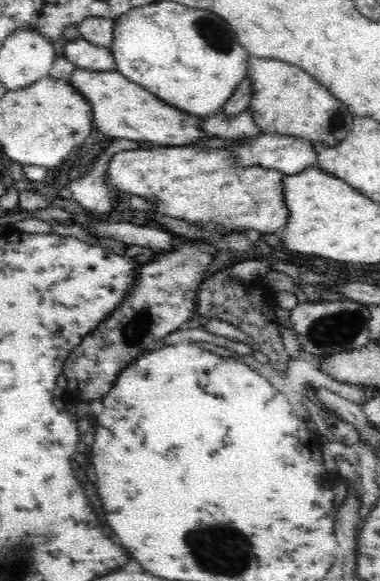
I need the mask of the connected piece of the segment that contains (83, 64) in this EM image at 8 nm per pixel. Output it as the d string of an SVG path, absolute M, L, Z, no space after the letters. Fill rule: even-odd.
M80 37L74 41L68 41L63 46L63 58L75 64L77 69L115 71L117 68L110 48L95 46Z

